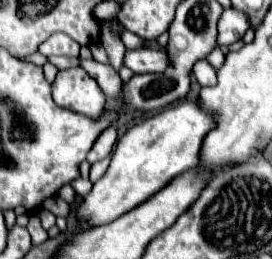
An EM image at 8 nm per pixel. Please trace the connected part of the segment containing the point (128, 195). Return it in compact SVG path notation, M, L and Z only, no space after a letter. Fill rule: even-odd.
M197 100L181 102L173 108L155 114L153 118L129 128L117 142L109 170L97 180L87 196L75 208L75 220L81 228L93 230L131 212L153 194L163 190L173 178L195 168L203 136L213 128L213 118L199 110Z

